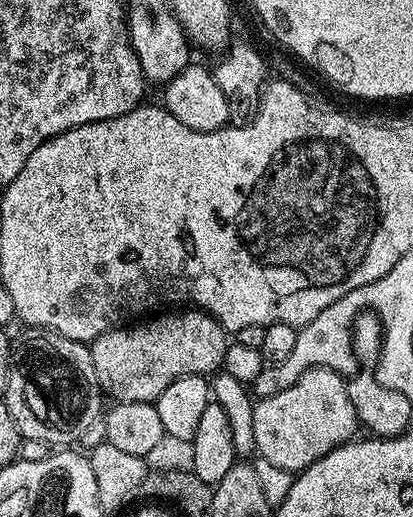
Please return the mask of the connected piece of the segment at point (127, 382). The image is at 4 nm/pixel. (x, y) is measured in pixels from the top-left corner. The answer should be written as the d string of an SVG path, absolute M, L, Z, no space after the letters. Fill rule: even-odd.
M176 309L173 315L160 315L157 319L145 318L131 325L121 325L102 333L92 340L92 360L94 373L100 382L101 392L109 395L109 400L118 403L155 403L156 399L178 377L183 375L211 376L221 370L224 354L230 339L220 320L215 315L199 309Z

